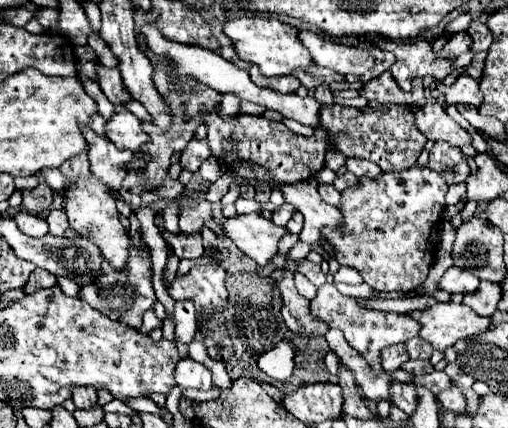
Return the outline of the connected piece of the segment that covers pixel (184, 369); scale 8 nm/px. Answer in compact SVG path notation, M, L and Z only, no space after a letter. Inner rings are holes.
M180 359L180 363L176 365L176 385L182 391L186 389L208 391L212 387L210 371L192 359Z

